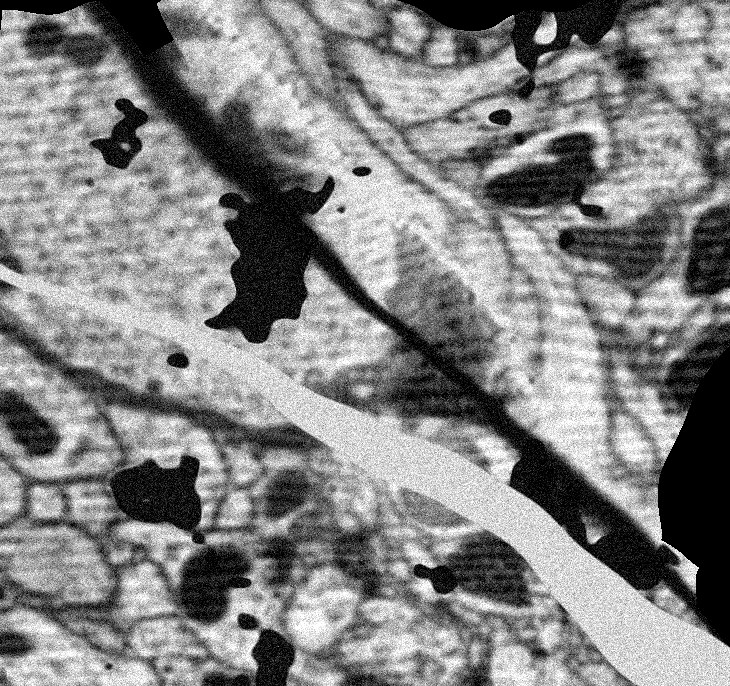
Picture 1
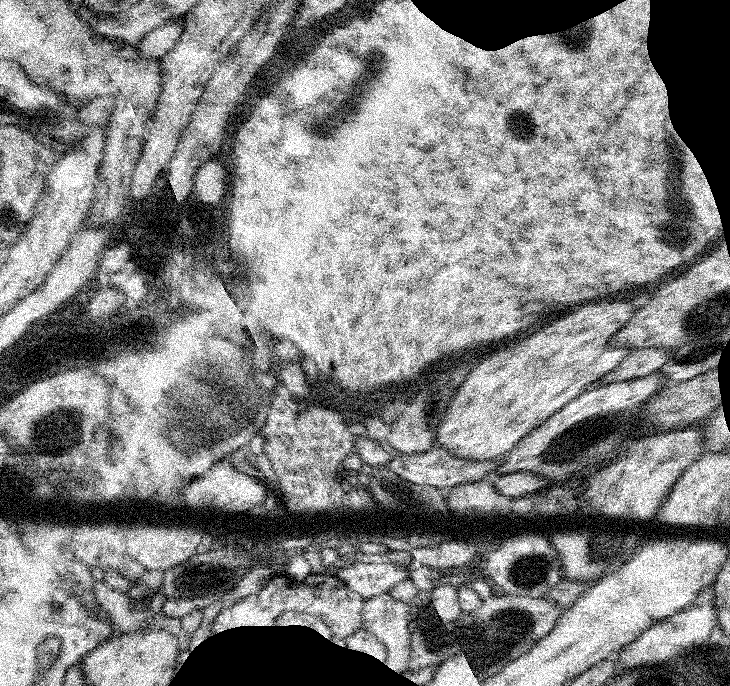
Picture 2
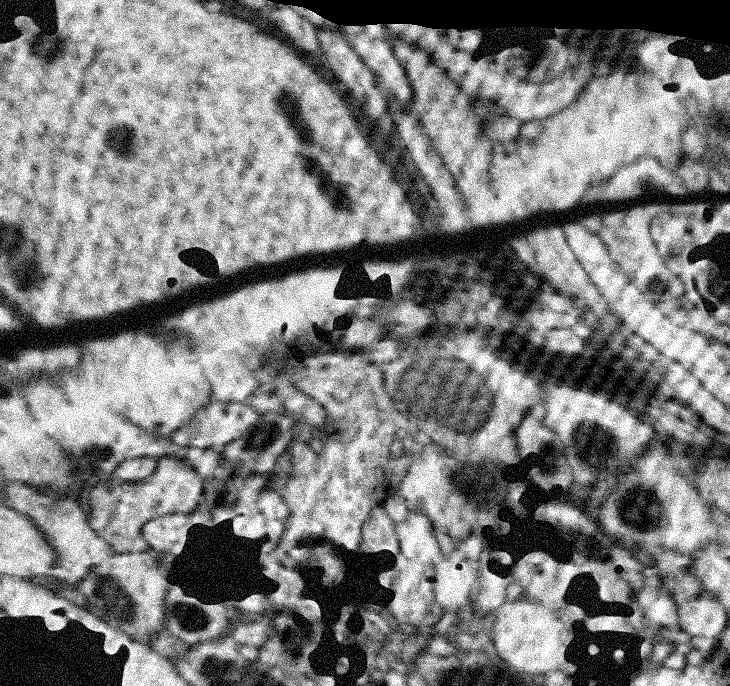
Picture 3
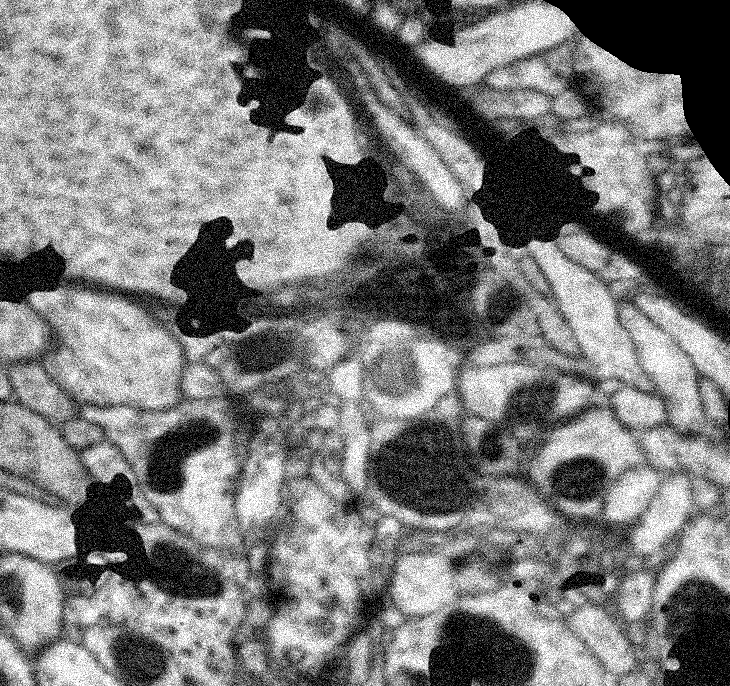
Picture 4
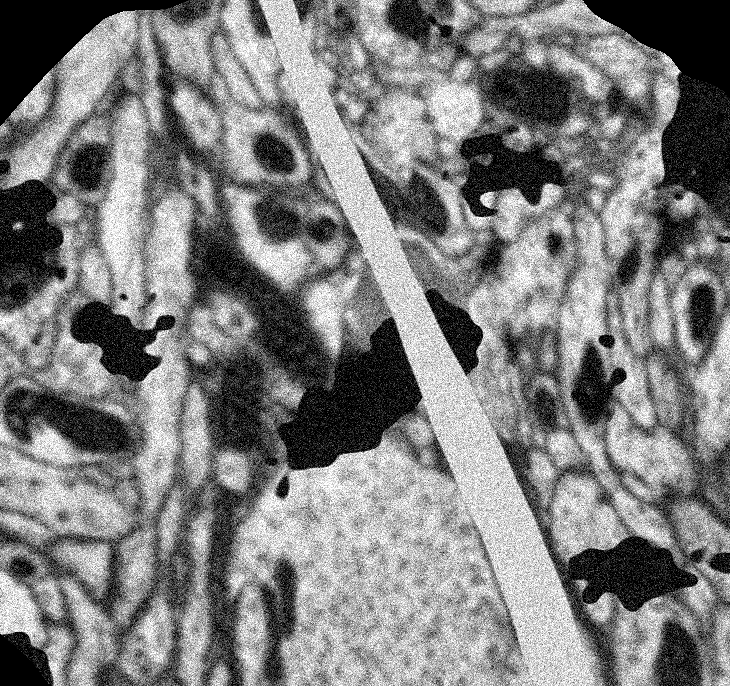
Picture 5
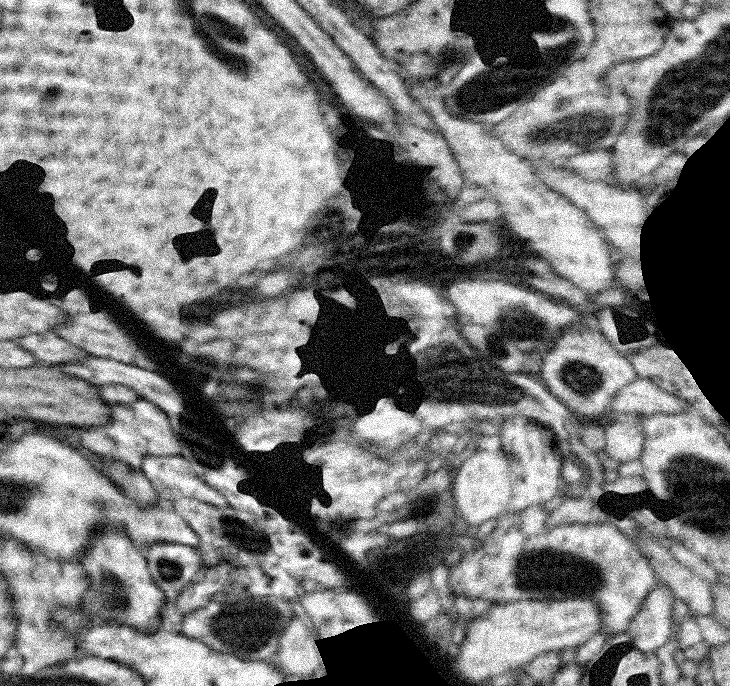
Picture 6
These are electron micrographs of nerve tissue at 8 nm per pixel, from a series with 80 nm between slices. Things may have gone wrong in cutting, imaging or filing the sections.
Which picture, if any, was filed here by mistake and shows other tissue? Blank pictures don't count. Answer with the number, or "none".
none

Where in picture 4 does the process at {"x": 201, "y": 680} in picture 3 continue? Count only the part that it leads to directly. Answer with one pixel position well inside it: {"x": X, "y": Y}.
{"x": 146, "y": 665}

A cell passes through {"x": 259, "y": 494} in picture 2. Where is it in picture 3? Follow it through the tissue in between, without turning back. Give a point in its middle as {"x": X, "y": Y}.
{"x": 465, "y": 500}

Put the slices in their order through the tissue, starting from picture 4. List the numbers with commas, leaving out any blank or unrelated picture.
4, 1, 6, 5, 3, 2

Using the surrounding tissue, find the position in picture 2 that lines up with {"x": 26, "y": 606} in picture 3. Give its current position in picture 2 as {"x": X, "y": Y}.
{"x": 694, "y": 555}

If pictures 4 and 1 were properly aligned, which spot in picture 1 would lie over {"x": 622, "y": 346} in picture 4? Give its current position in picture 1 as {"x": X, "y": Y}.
{"x": 590, "y": 430}

